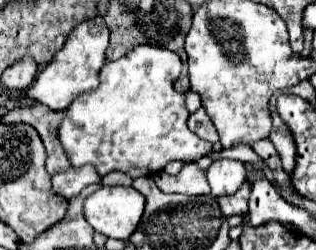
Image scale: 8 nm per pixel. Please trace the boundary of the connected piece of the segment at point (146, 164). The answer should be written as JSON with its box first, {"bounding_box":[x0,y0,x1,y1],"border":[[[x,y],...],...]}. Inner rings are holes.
{"bounding_box":[58,45,212,179],"border":[[[140,45],[118,61],[104,63],[100,71],[100,85],[94,87],[94,91],[86,91],[78,99],[74,99],[74,103],[66,109],[66,117],[60,125],[58,139],[62,141],[70,163],[74,167],[90,163],[98,169],[100,175],[122,171],[136,179],[162,171],[170,161],[190,163],[212,153],[212,143],[196,137],[196,133],[192,133],[186,125],[186,119],[190,115],[186,109],[186,95],[174,91],[172,87],[174,79],[180,75],[180,67],[180,57],[174,51],[152,45]]]}

